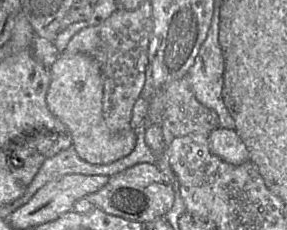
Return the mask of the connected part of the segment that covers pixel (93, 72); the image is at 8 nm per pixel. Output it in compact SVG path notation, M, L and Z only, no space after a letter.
M59 53L49 67L51 82L46 103L51 113L64 123L79 157L91 164L108 164L129 155L136 146L135 129L111 132L103 118L103 77L93 57L77 53Z

